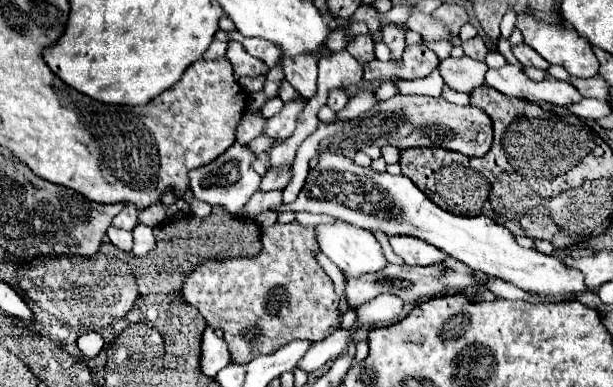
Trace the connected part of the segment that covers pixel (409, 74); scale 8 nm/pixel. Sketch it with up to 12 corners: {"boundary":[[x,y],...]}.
{"boundary":[[423,42],[407,46],[399,60],[371,60],[363,78],[417,80],[439,58]]}

